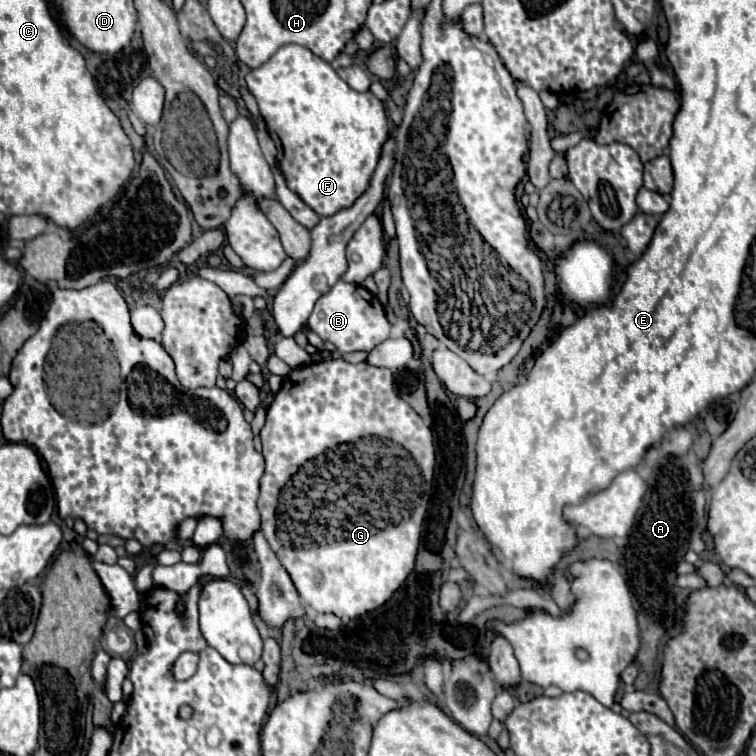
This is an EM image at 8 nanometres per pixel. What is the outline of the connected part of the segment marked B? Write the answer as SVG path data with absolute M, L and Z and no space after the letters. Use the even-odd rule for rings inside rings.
M338 280L326 296L320 296L314 312L308 318L308 326L326 342L332 342L340 354L356 352L356 350L366 350L370 352L374 346L378 346L382 340L390 336L390 322L384 314L384 308L380 300L370 294L364 286L360 284L348 284Z

